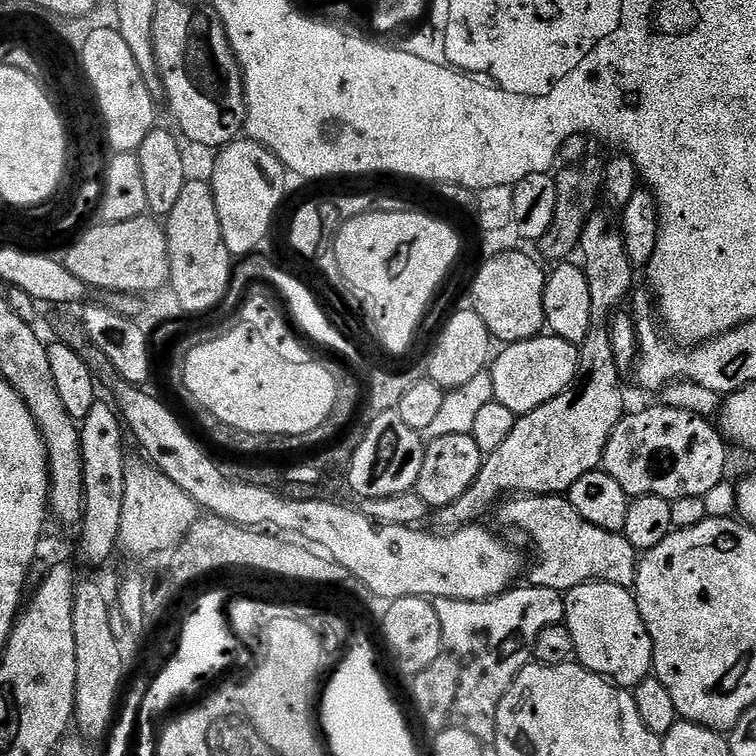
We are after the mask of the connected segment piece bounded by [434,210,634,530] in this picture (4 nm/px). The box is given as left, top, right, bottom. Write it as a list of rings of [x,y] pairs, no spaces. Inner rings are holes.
[[[603,210],[593,212],[586,222],[578,252],[584,255],[582,267],[586,282],[590,282],[592,325],[578,346],[580,365],[576,380],[562,394],[558,394],[558,398],[550,398],[550,402],[523,413],[517,419],[506,442],[502,442],[498,450],[487,453],[474,486],[470,486],[470,490],[466,490],[458,502],[450,502],[450,506],[435,509],[434,520],[436,516],[436,524],[440,527],[437,529],[455,530],[483,521],[488,507],[499,496],[554,496],[567,493],[574,482],[582,478],[582,474],[595,472],[603,465],[606,442],[610,442],[614,426],[618,426],[620,419],[626,415],[624,392],[620,389],[622,375],[614,360],[611,345],[610,321],[620,308],[619,304],[624,299],[627,301],[633,291],[634,266],[626,254],[624,233],[619,223],[613,217],[611,220]]]

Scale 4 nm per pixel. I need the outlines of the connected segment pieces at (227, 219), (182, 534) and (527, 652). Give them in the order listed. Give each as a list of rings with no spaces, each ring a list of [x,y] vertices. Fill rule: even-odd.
[[[237,138],[225,148],[215,153],[216,165],[212,168],[210,183],[214,190],[214,202],[218,202],[218,222],[222,222],[222,238],[226,238],[228,251],[236,258],[247,258],[257,251],[256,248],[268,236],[272,219],[284,200],[284,176],[286,169],[282,161],[270,150],[247,138]]]
[[[151,463],[128,464],[126,470],[126,498],[122,501],[122,530],[119,547],[128,552],[141,552],[148,556],[151,552],[171,553],[186,538],[186,534],[196,524],[198,509],[194,498],[186,494],[166,474],[162,474]]]
[[[513,586],[489,600],[455,600],[441,596],[432,600],[434,614],[438,614],[442,626],[442,650],[432,665],[411,681],[412,700],[432,730],[461,728],[482,742],[495,741],[498,706],[516,675],[533,659],[532,647],[538,642],[538,634],[542,634],[546,626],[564,622],[564,596],[561,593],[549,588],[520,587]]]

